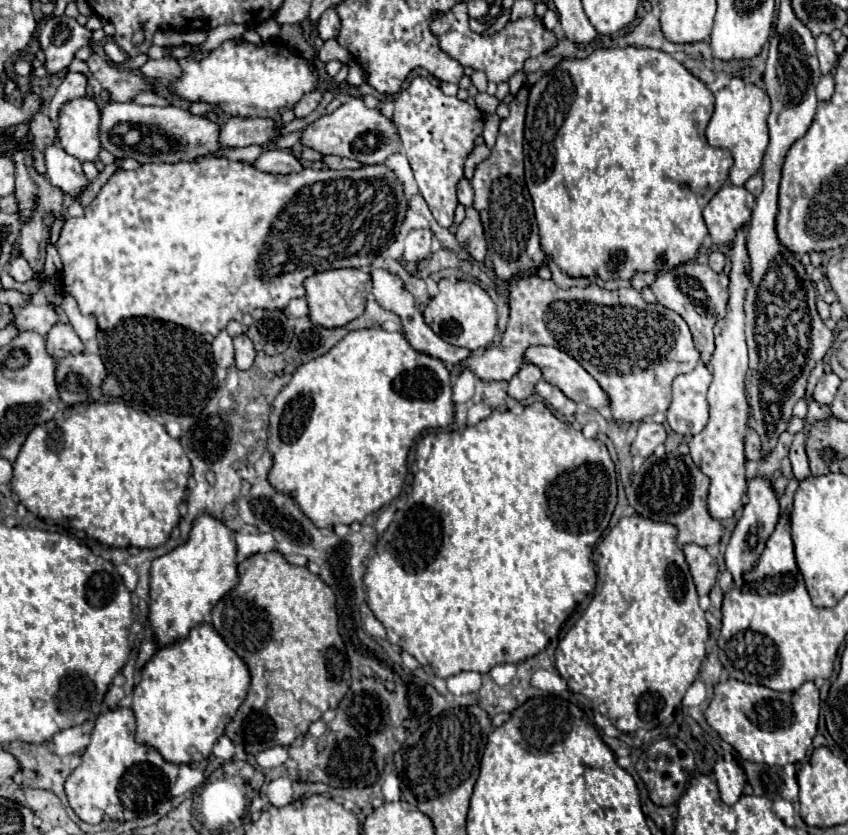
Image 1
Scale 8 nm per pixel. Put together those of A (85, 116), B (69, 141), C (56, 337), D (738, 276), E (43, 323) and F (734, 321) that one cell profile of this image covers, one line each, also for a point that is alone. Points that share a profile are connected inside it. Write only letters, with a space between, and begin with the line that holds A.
A B
C
D F
E

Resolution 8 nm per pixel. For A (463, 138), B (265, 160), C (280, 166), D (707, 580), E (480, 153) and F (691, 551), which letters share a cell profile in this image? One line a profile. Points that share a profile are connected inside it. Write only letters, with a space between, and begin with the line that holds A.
A
B C
D F
E

